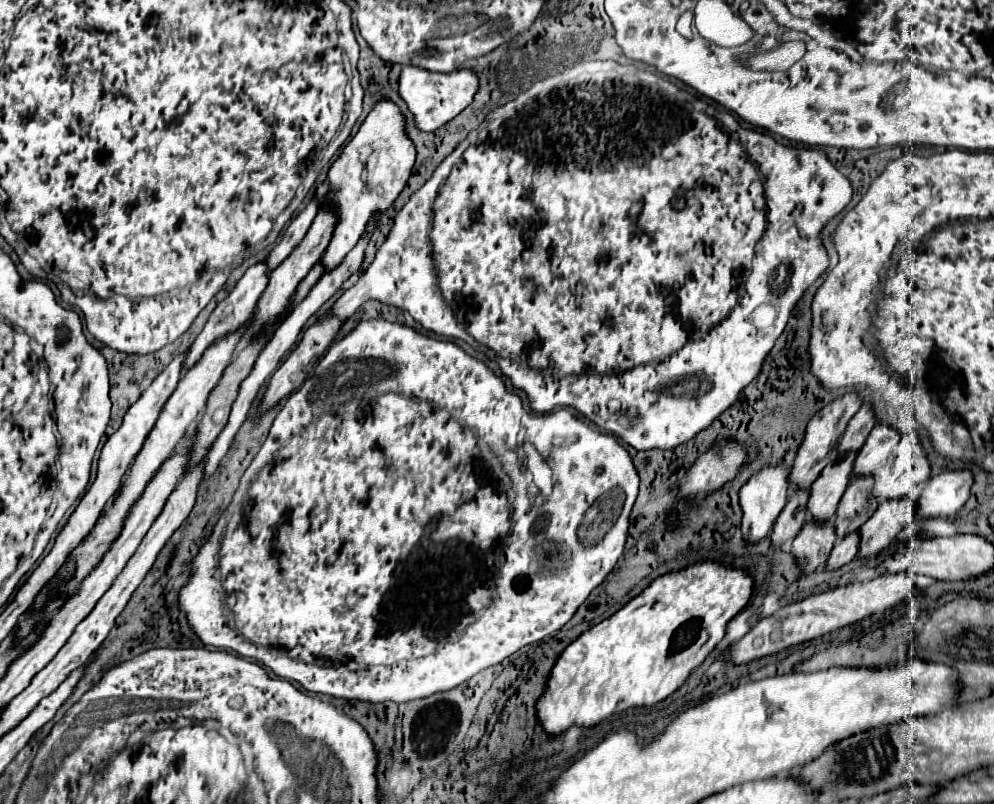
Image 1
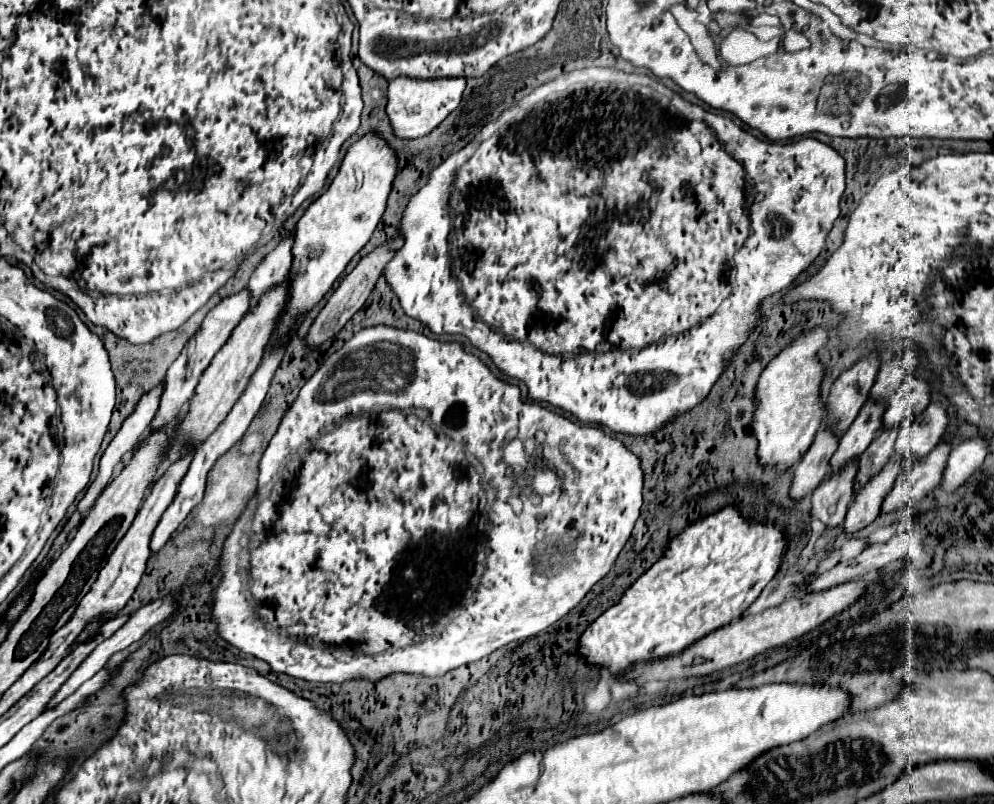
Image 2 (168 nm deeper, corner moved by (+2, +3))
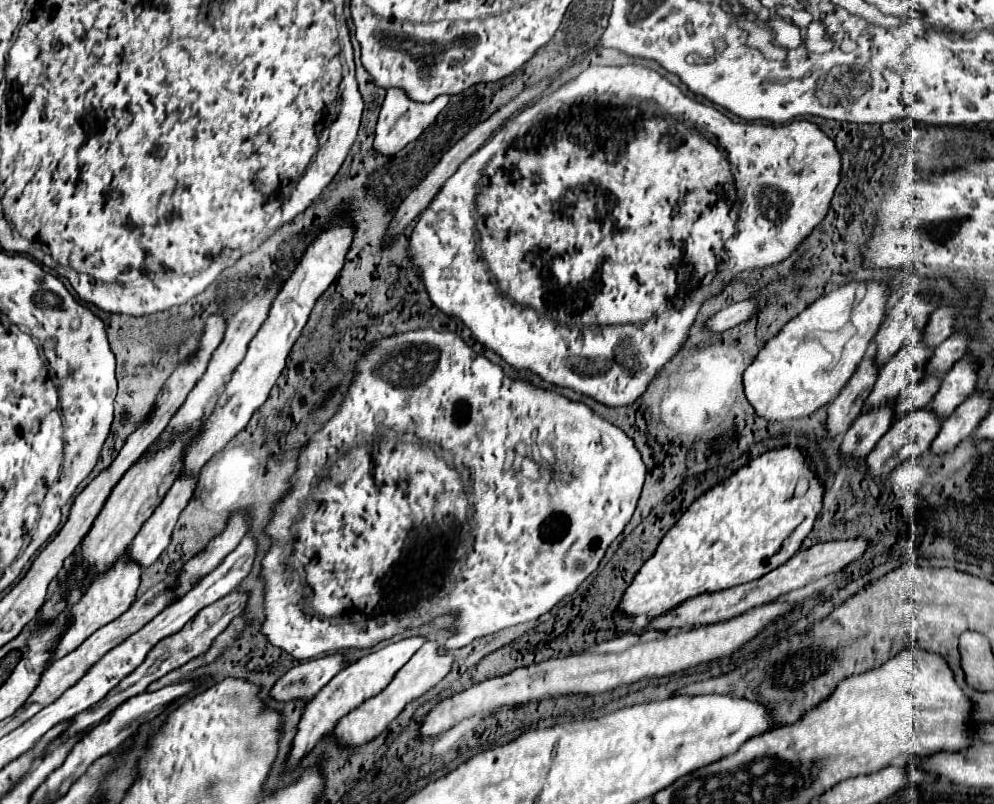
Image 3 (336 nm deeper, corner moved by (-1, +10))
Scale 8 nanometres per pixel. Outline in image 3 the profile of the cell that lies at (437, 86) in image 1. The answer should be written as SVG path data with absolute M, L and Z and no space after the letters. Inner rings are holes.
M387 90L385 102L381 106L381 114L379 114L379 122L377 122L377 136L375 136L375 150L385 154L385 156L393 156L397 154L401 148L405 148L409 142L413 142L415 138L419 138L423 134L423 130L437 118L437 114L449 104L451 98L447 96L439 96L435 98L435 102L429 104L421 104L421 102L411 102L407 98L407 94L403 94L401 90Z

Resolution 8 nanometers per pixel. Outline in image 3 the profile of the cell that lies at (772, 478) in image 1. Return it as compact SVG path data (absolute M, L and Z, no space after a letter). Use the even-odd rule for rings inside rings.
M849 282L847 286L829 292L825 298L815 300L791 322L787 322L783 330L763 346L753 364L743 374L745 396L755 412L769 422L785 422L811 416L819 408L831 404L859 366L867 346L883 322L885 304L885 286L877 282ZM847 328L853 330L853 336L837 354L829 352L813 334L813 330Z

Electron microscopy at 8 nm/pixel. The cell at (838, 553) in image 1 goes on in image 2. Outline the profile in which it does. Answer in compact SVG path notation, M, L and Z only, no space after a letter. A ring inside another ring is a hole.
M896 455L892 461L888 461L884 465L884 469L880 473L870 477L870 481L866 485L856 489L854 499L846 513L846 521L842 525L844 531L856 533L880 515L882 501L890 493L898 473L902 471L902 463L904 463L904 459L900 459L900 455Z

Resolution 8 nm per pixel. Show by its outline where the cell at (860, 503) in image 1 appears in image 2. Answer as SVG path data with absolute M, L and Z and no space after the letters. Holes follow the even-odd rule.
M900 427L882 429L872 441L872 445L860 455L860 473L856 475L856 489L864 485L864 481L868 481L872 473L878 473L884 467L884 463L888 463L890 455L894 453L894 443L898 433L900 433Z

